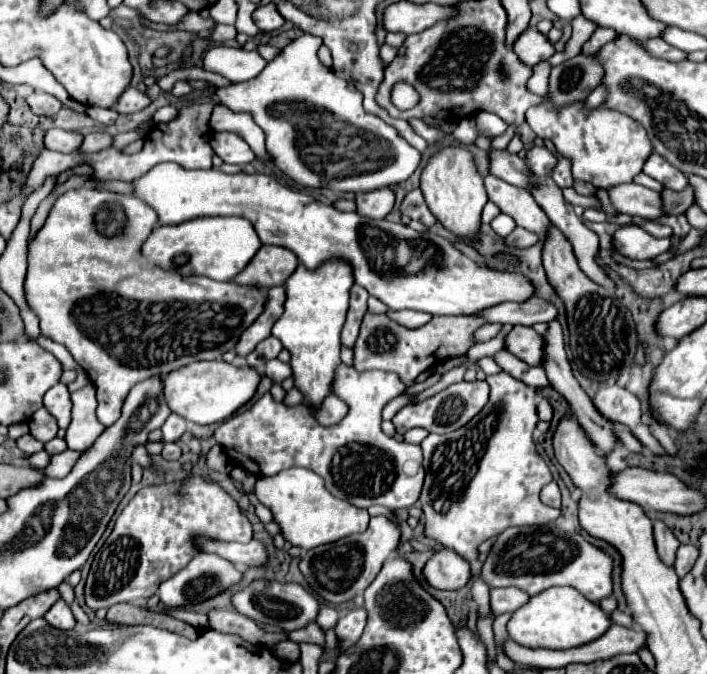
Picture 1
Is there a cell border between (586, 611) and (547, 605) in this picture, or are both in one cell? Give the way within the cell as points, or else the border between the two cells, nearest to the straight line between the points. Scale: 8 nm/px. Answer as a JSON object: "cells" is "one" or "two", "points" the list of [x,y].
{"cells":"one","points":[[587,613]]}

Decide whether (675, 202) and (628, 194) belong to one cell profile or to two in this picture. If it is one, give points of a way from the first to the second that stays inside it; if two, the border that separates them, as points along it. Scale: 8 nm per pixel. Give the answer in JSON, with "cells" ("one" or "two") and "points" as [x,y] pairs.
{"cells":"two","points":[[662,191],[662,198],[668,215]]}

